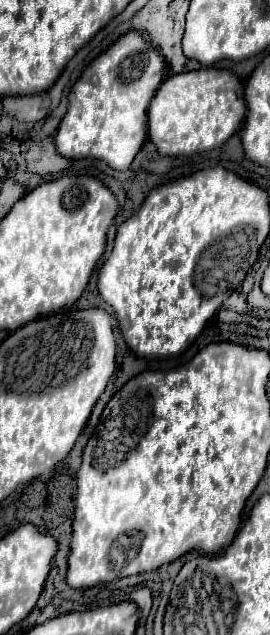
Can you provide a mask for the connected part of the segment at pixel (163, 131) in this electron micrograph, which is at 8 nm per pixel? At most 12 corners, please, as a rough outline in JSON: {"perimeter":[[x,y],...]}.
{"perimeter":[[239,77],[165,79],[149,105],[163,155],[219,149],[245,121]]}

